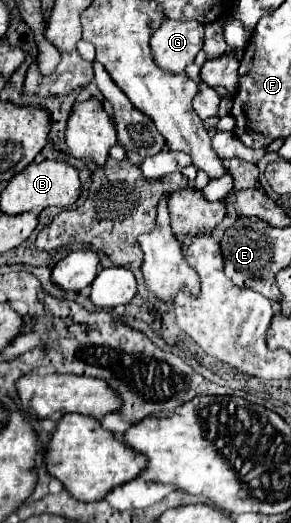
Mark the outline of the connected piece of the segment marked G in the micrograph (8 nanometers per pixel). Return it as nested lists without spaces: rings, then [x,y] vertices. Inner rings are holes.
[[[164,20],[150,38],[154,62],[170,74],[184,72],[202,50],[202,40],[204,26],[200,22]]]

